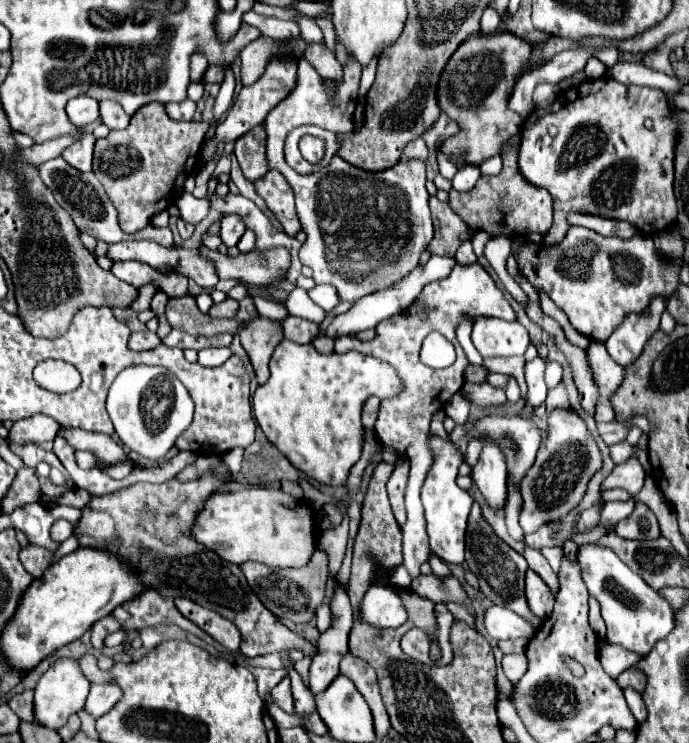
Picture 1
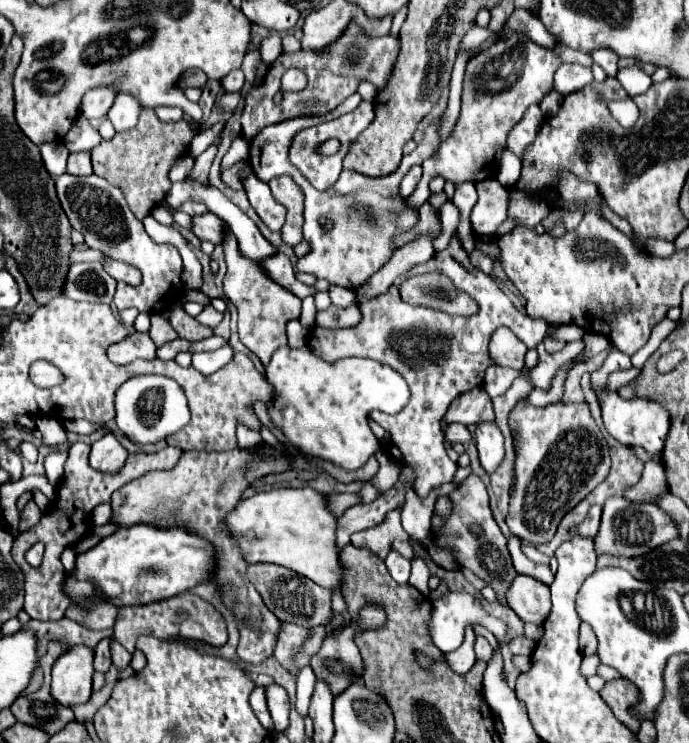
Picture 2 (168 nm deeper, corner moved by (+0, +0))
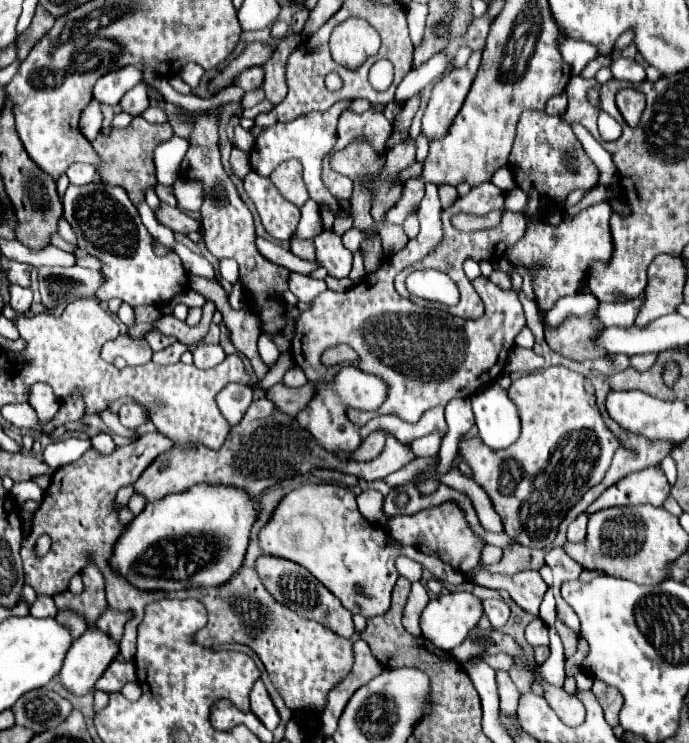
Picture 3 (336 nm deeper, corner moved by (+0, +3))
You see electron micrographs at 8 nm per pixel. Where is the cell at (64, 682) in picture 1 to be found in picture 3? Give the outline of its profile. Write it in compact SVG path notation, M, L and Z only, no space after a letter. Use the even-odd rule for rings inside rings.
M90 627L72 643L68 655L64 657L60 671L62 685L74 695L90 693L100 675L108 669L108 663L112 663L118 653L120 647L114 639L110 639L98 627Z

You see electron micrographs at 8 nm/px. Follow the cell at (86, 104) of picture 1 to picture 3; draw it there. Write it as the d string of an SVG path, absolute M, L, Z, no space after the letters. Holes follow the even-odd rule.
M120 67L100 77L94 85L94 99L104 105L118 105L128 89L142 81L138 67Z

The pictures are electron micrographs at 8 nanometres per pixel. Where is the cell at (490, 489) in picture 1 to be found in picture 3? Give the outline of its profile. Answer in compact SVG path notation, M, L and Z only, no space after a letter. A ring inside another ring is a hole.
M500 383L480 387L472 395L472 411L480 437L488 447L504 449L516 443L520 435L520 413Z

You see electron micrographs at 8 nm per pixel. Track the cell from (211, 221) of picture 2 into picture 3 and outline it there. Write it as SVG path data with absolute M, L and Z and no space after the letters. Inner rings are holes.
M160 203L158 209L154 209L154 215L160 225L172 229L174 233L192 233L198 231L198 221L180 211L178 207L170 207L166 203Z

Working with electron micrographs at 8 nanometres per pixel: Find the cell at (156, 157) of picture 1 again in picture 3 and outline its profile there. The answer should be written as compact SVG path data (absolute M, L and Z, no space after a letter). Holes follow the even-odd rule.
M134 117L132 125L126 129L112 129L108 135L98 135L92 141L92 147L102 157L102 165L98 167L98 175L110 183L120 185L128 191L128 197L132 203L138 203L144 199L144 193L148 187L156 183L156 169L154 169L154 149L156 145L170 139L172 127L168 123L148 123L142 117Z

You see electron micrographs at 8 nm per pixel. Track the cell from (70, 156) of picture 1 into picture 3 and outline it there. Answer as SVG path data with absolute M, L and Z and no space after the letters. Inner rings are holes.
M74 163L66 171L72 185L88 185L96 181L96 169L88 163Z

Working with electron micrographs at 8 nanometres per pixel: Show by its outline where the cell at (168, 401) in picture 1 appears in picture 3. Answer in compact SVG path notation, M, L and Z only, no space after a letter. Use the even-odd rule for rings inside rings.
M126 403L120 407L118 411L118 417L120 417L120 423L128 429L136 429L138 425L146 423L148 421L148 411L144 405L140 403Z

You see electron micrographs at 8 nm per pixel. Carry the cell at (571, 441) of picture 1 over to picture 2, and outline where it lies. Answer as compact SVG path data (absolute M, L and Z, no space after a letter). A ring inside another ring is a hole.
M520 400L510 412L510 428L520 432L520 444L514 464L516 486L506 524L514 536L542 544L554 536L560 520L606 478L610 470L608 444L586 402L536 408Z

